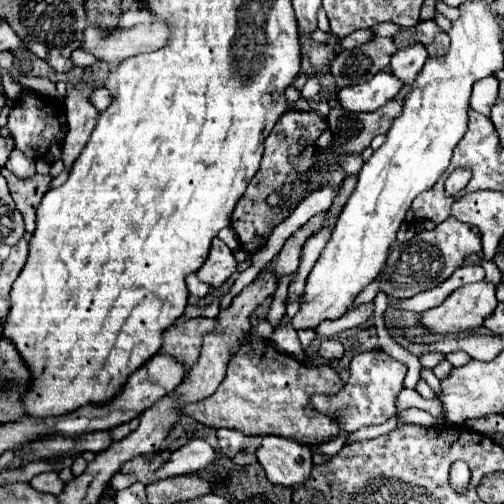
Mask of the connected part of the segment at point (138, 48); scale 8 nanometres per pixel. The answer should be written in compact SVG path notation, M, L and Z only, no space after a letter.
M136 2L130 10L124 12L120 26L116 30L112 30L110 36L106 32L94 28L92 24L88 24L88 28L84 30L84 38L86 38L86 42L84 42L86 52L94 54L102 62L116 64L116 62L122 62L130 56L138 56L142 52L154 52L158 48L164 48L166 40L170 38L170 30L168 30L168 24L162 24L162 20L154 20L152 12L146 10L144 2Z

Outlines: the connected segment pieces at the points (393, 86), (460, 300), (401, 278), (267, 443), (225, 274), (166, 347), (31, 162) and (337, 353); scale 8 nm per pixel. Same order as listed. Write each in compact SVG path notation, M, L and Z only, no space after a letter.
M378 72L370 82L342 88L338 102L350 112L374 112L392 100L402 88L402 82L392 72Z
M486 280L476 282L476 284L466 284L458 288L442 306L436 306L432 310L426 310L418 316L418 324L426 326L434 334L450 336L450 334L462 334L468 330L476 330L484 324L484 320L494 312L498 300L496 300L496 286L488 284Z
M448 218L430 232L418 232L412 240L404 244L396 242L388 254L384 270L366 290L362 290L362 294L354 300L354 306L372 302L378 292L384 292L390 298L412 298L418 292L436 288L438 284L442 284L442 280L450 278L452 272L460 268L470 254L478 254L480 250L482 250L482 242L478 228Z
M264 436L262 444L256 450L256 456L264 466L266 476L272 484L282 486L304 484L312 470L310 448L294 440Z
M214 238L210 254L208 254L206 262L200 266L200 270L196 272L196 276L202 282L210 284L212 288L220 288L234 274L236 266L238 266L238 262L236 262L234 254L230 252L230 248L220 238Z
M194 318L194 320L178 322L164 332L164 344L160 352L168 352L172 358L182 362L188 372L198 360L202 348L202 336L214 332L214 328L216 328L216 320L212 318L204 318L204 320Z
M14 150L14 152L10 154L10 160L8 160L6 168L8 168L12 174L16 174L18 178L30 178L30 176L36 174L36 160L24 156L24 154L18 152L18 150Z
M336 340L322 342L322 346L320 346L320 356L326 358L326 360L340 360L340 358L344 356L344 346L342 346L342 342L336 342Z

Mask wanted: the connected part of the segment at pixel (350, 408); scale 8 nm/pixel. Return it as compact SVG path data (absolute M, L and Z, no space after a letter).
M382 350L360 352L350 362L350 380L336 396L312 396L312 404L322 414L336 414L336 422L346 432L354 432L362 426L384 424L396 414L396 396L404 388L406 364L396 362Z

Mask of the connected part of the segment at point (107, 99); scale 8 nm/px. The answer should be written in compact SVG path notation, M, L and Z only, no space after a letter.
M98 88L98 92L92 94L92 104L94 104L100 112L106 110L106 108L110 106L110 102L112 102L112 94L110 94L106 88Z

